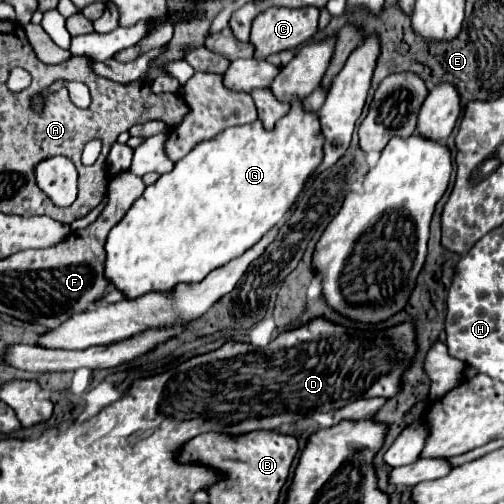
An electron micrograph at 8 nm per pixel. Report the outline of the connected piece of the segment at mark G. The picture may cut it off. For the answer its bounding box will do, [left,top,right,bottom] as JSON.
[105,98,323,298]

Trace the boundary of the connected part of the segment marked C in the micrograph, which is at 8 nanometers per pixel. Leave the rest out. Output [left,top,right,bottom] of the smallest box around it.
[251,6,319,58]

